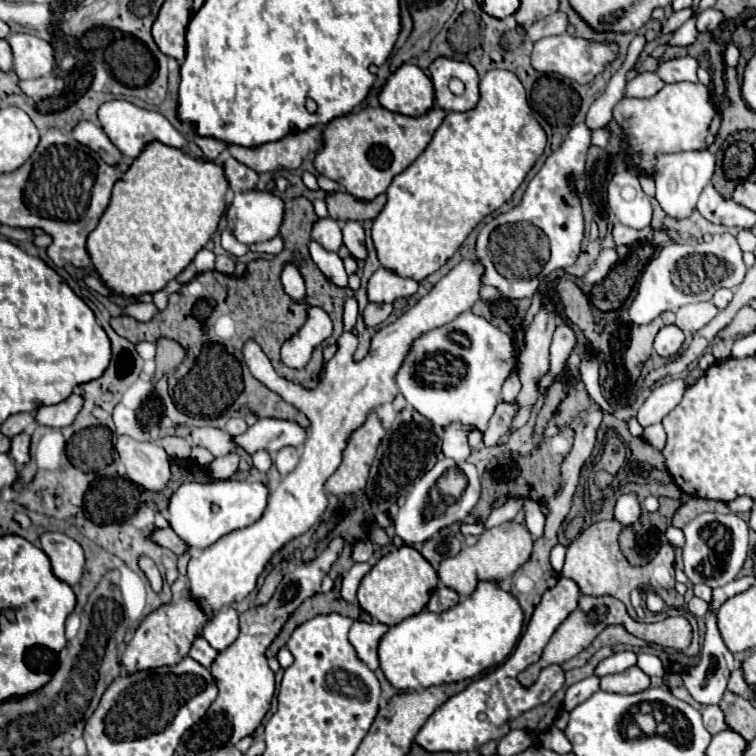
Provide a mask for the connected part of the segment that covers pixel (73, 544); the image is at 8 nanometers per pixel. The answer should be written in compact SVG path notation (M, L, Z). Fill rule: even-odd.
M45 533L41 535L41 549L47 553L57 579L71 587L81 581L85 557L77 541L63 533Z

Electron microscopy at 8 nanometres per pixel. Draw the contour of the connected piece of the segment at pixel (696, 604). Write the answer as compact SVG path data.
M693 597L689 603L687 603L687 609L695 615L695 617L703 617L705 613L707 613L707 609L709 609L709 605L707 605L707 601L703 601L703 599L697 599L697 597Z

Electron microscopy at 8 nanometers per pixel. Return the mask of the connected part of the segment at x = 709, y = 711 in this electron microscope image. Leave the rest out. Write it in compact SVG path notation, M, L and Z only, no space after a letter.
M709 705L703 709L703 723L711 735L717 735L719 731L729 729L729 725L725 721L725 713L721 711L719 705Z

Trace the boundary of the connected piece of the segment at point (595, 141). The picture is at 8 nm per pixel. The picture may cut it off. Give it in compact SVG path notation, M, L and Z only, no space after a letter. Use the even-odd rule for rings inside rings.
M608 126L593 131L591 137L591 144L598 147L605 147L610 139L610 132Z

